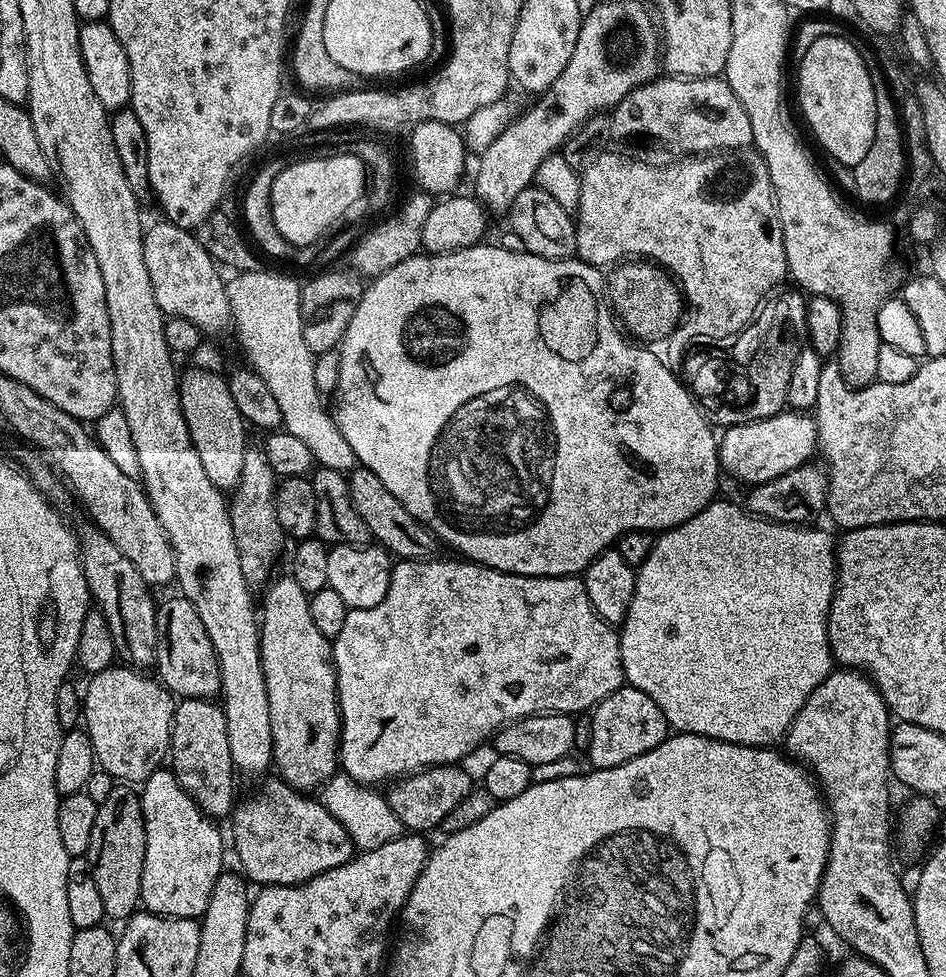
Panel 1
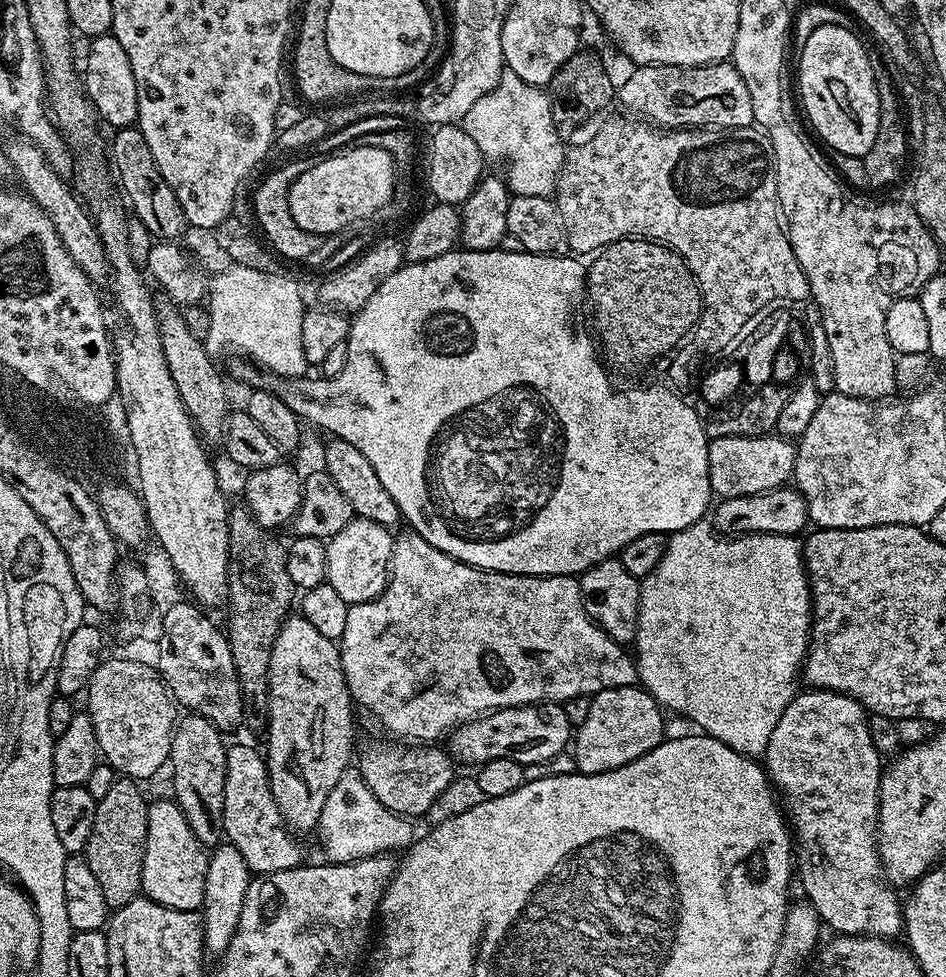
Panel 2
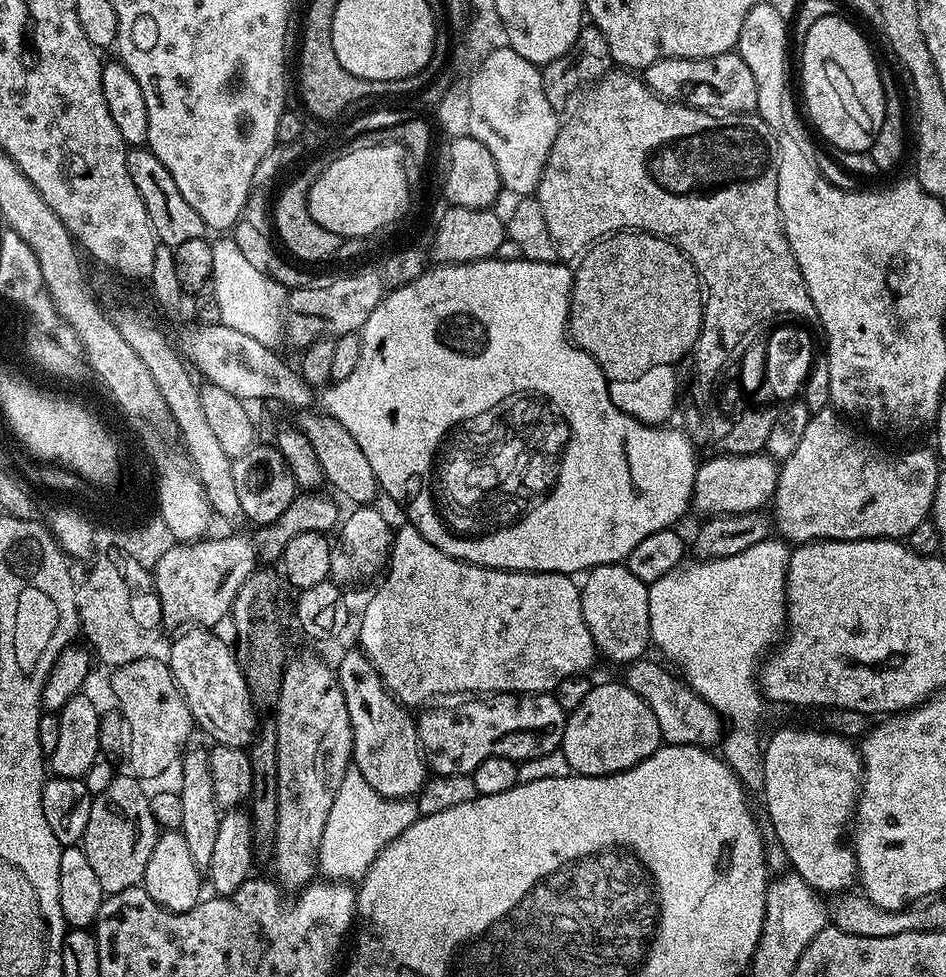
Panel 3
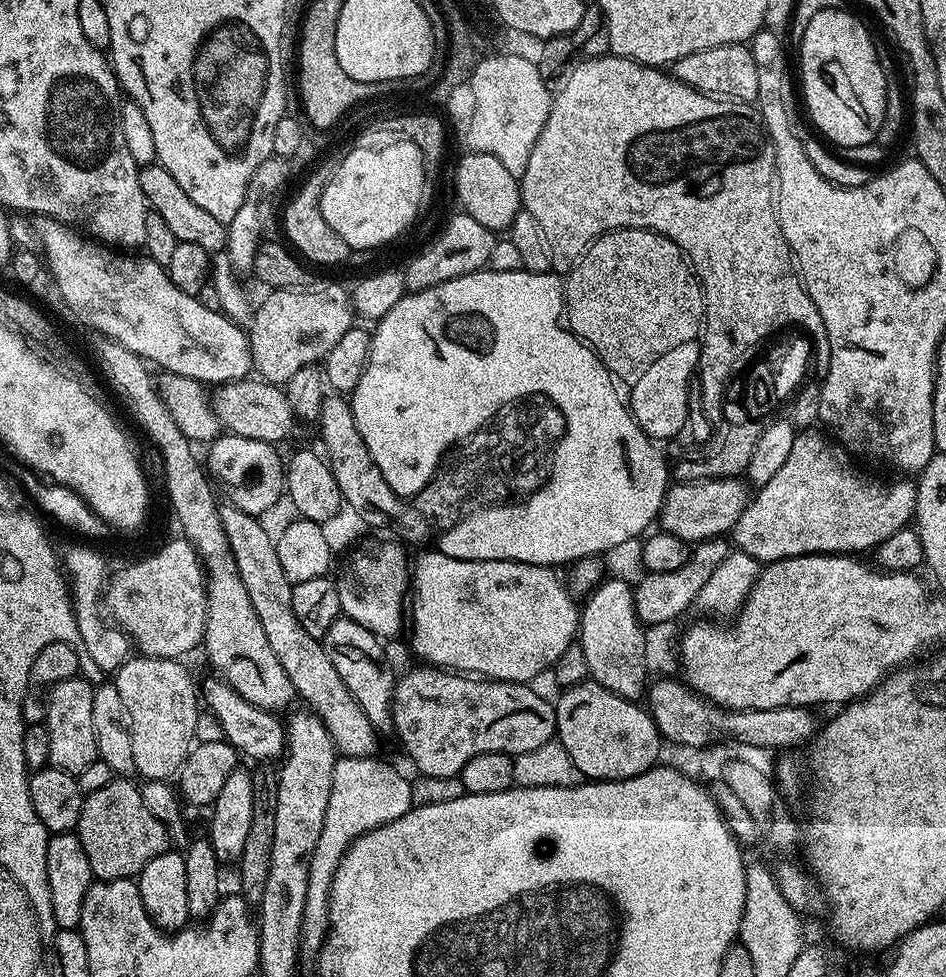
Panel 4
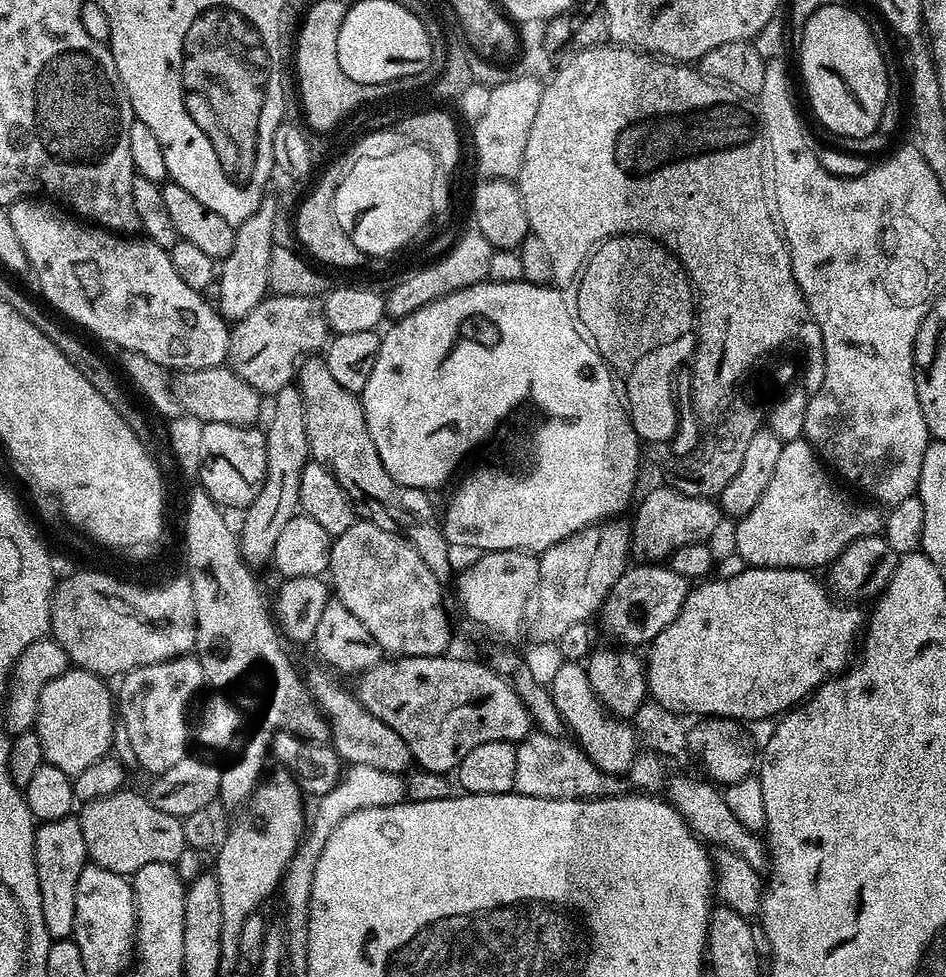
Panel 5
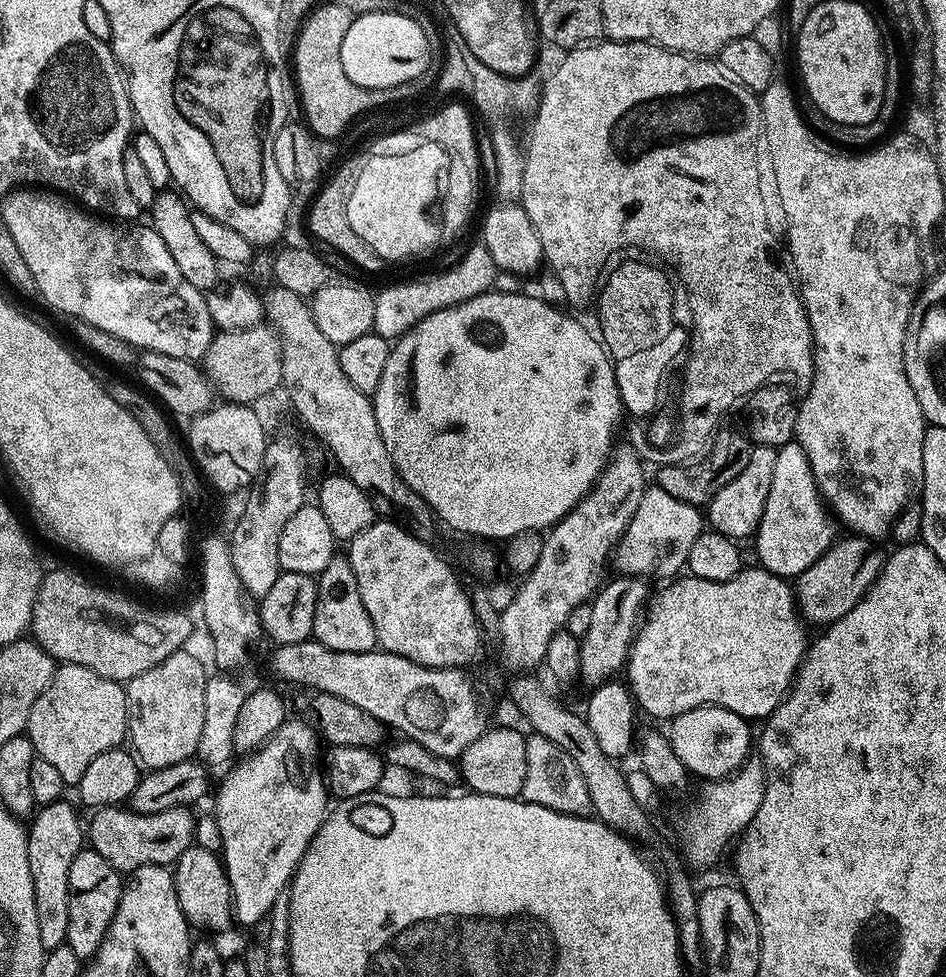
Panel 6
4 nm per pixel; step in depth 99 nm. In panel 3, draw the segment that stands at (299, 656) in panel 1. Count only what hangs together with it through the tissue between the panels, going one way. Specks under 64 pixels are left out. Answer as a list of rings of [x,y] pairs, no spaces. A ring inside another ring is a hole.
[[[304,652],[284,665],[280,697],[274,709],[277,724],[278,810],[274,857],[275,879],[285,889],[299,890],[317,879],[322,830],[334,794],[346,778],[352,758],[352,727],[342,698],[337,669],[320,656]]]

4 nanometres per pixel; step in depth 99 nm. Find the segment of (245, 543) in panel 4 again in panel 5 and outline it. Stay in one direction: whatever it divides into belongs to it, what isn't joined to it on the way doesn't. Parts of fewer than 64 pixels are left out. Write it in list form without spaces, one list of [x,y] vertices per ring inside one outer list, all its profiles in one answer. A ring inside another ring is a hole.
[[[318,666],[305,673],[305,684],[312,694],[312,699],[320,705],[321,712],[328,719],[330,742],[340,758],[349,765],[371,766],[374,770],[400,775],[407,773],[411,769],[413,758],[406,742],[381,719],[370,714],[355,693],[344,689],[329,669]]]

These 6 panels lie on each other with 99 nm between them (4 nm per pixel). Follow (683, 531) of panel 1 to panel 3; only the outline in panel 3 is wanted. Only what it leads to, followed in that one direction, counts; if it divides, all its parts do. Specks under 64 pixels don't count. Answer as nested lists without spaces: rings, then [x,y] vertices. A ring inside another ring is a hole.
[[[769,538],[750,546],[750,550],[742,550],[742,554],[730,554],[730,558],[697,559],[696,564],[685,563],[648,585],[652,644],[665,656],[663,659],[678,670],[684,683],[694,689],[726,721],[722,758],[748,790],[760,790],[764,786],[764,749],[762,736],[760,740],[760,719],[764,716],[766,697],[760,691],[758,673],[770,649],[786,632],[789,551],[789,545],[783,539]]]

